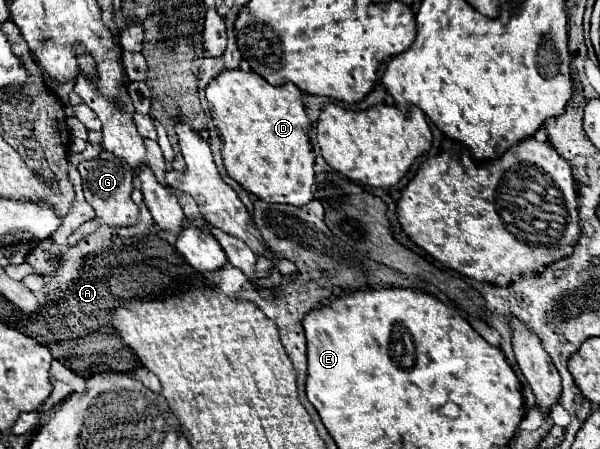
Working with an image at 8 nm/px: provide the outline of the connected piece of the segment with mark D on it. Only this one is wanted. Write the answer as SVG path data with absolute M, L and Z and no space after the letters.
M226 69L208 83L204 93L222 141L228 175L268 203L306 205L312 199L316 155L308 141L310 119L300 99L302 91L292 83L272 87L254 71Z

